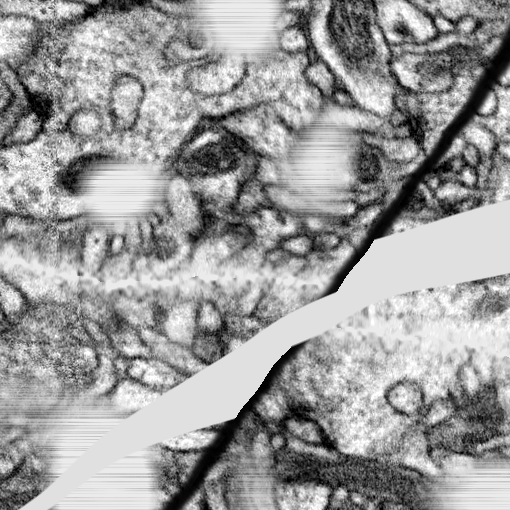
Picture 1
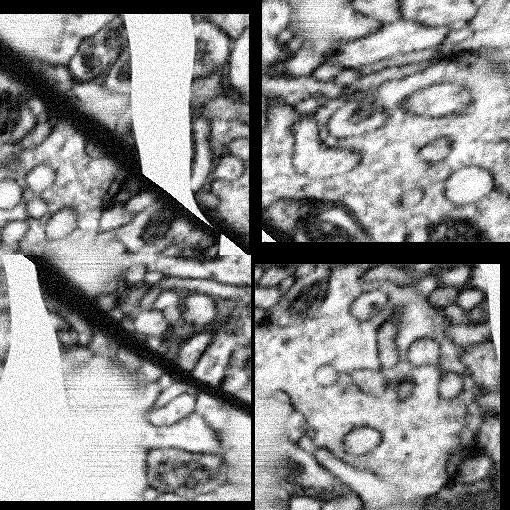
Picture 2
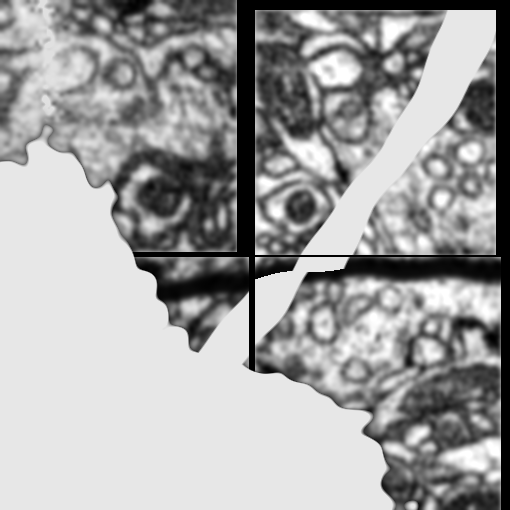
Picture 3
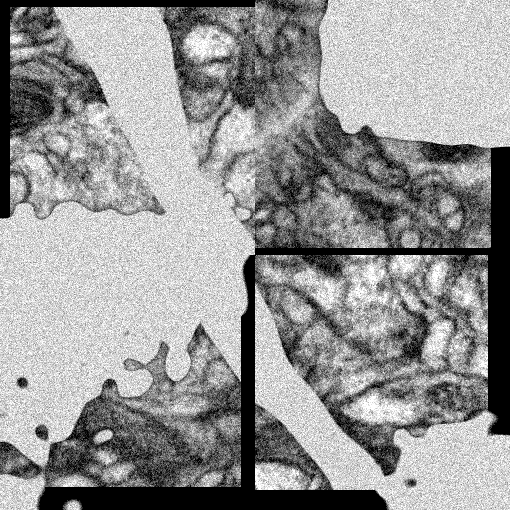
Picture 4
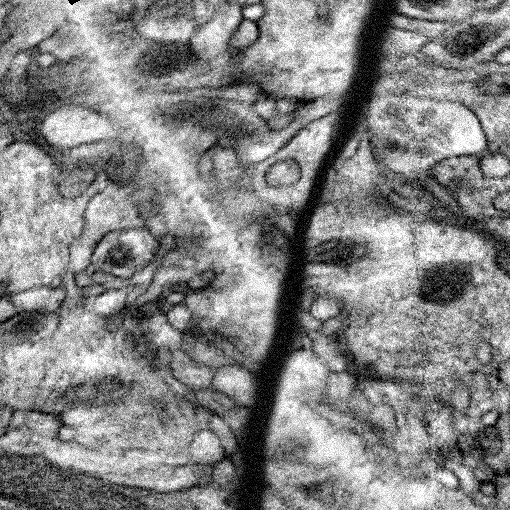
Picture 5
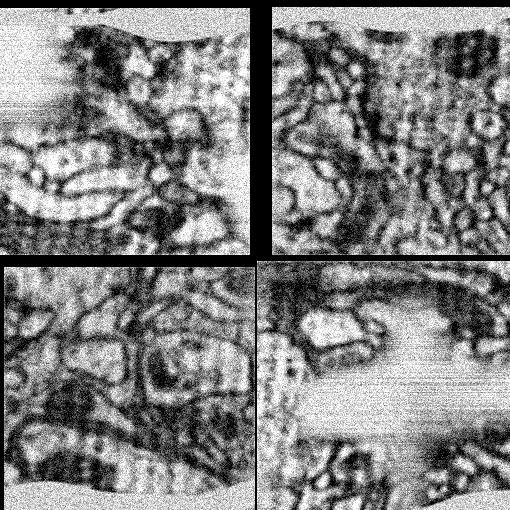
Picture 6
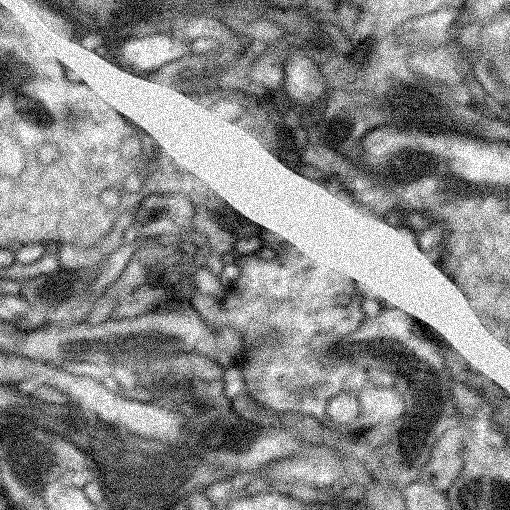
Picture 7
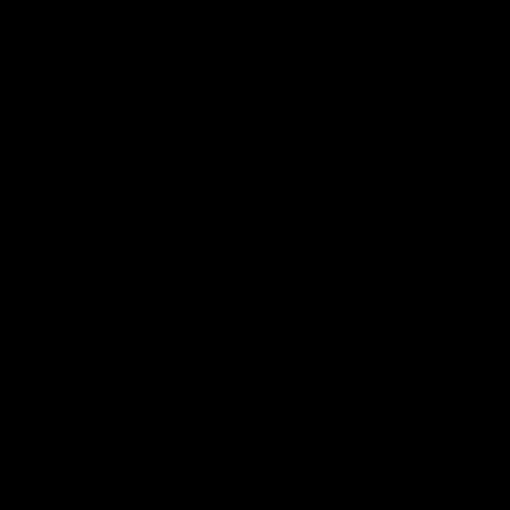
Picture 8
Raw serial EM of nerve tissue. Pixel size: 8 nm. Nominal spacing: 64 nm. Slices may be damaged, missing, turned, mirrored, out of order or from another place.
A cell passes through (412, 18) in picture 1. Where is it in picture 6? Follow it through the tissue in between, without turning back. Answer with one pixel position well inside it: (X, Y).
(323, 328)

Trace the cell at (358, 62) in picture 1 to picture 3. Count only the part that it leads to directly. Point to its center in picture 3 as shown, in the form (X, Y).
(288, 94)

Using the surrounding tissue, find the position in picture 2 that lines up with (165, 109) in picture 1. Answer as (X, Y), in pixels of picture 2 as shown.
(387, 182)

